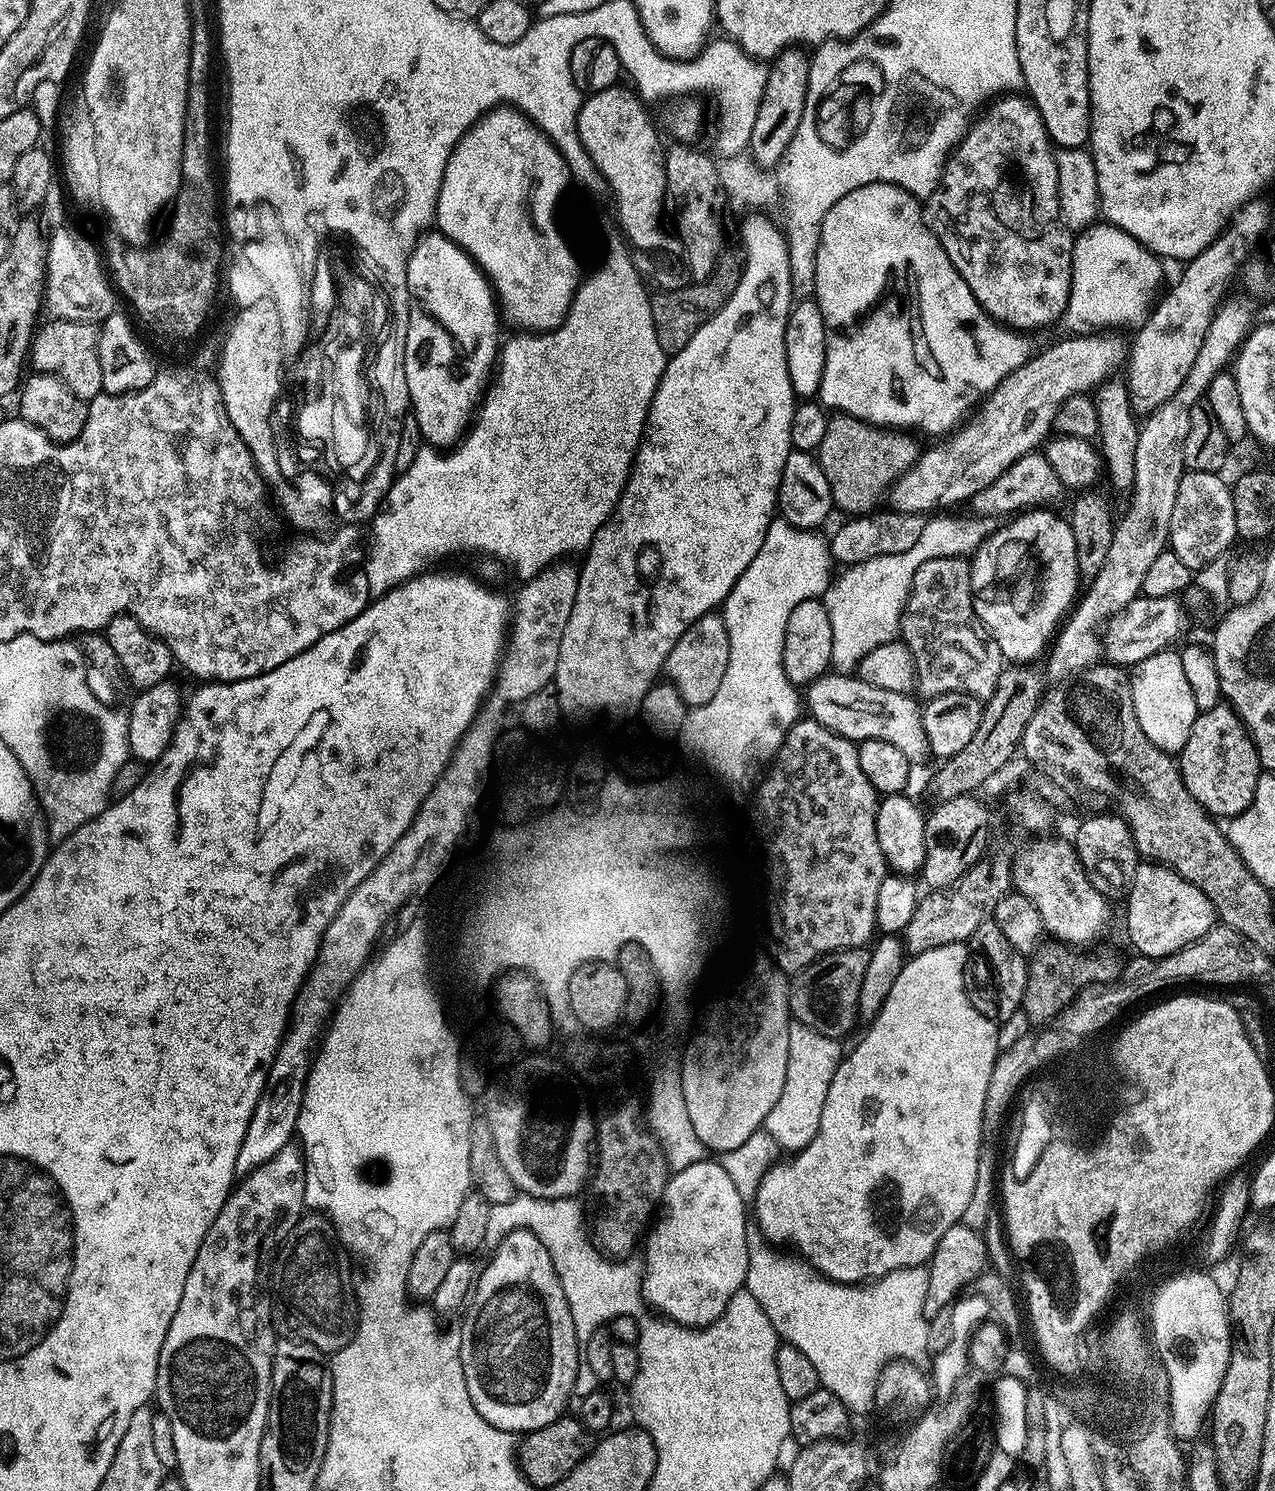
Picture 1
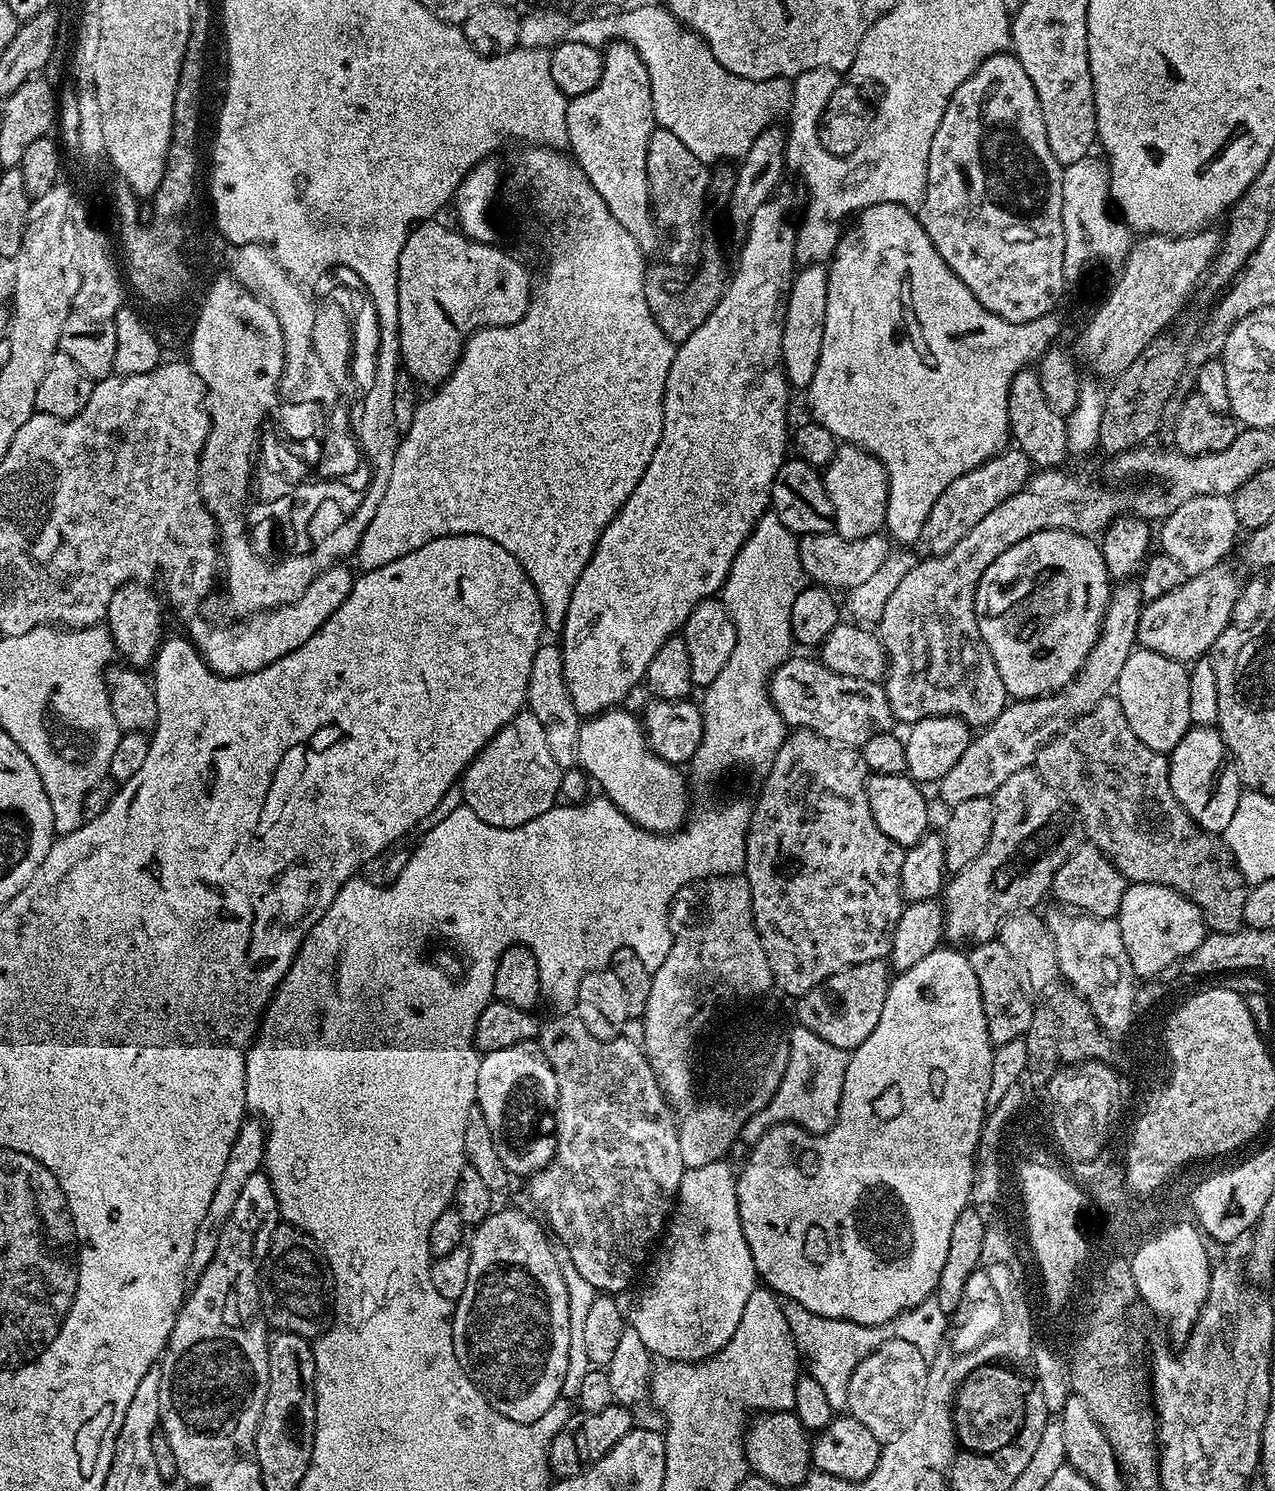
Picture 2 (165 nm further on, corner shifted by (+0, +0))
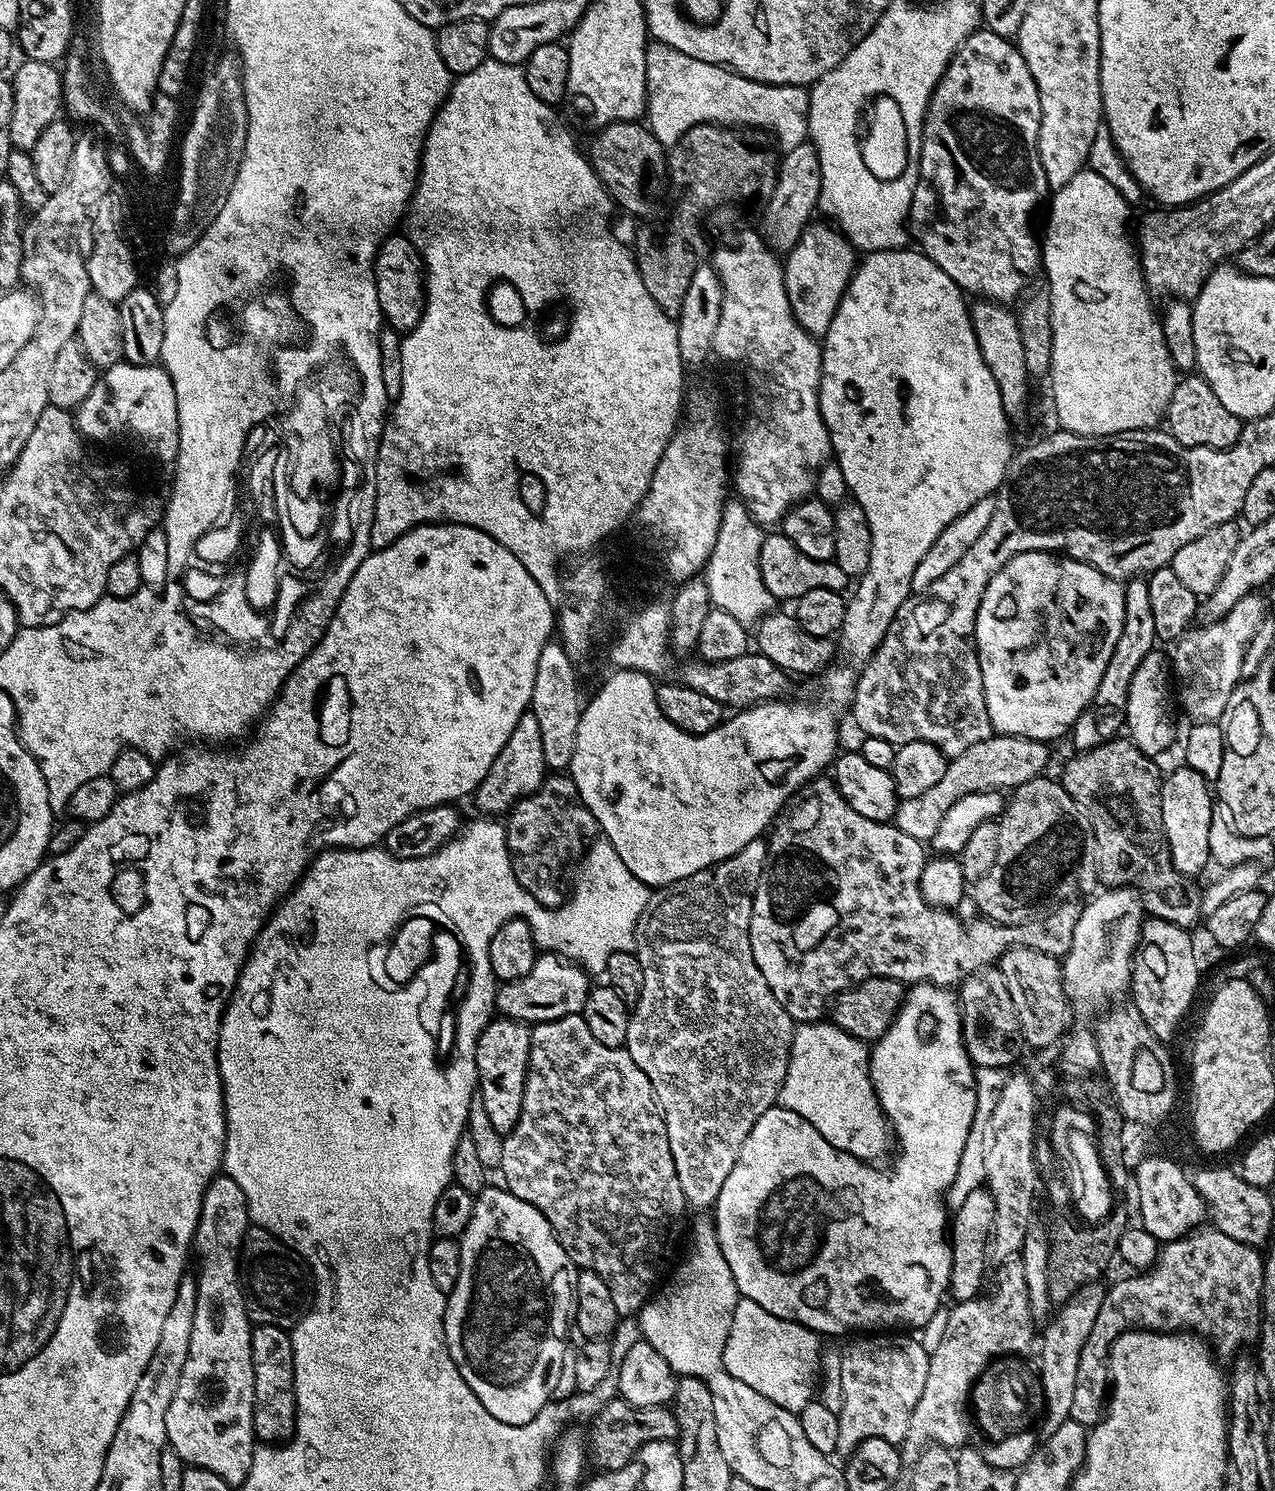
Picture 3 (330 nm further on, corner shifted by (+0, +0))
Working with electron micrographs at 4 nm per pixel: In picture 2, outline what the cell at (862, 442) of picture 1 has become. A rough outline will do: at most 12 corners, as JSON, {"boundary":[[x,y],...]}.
{"boundary":[[841,443],[822,469],[836,535],[885,527],[888,475]]}

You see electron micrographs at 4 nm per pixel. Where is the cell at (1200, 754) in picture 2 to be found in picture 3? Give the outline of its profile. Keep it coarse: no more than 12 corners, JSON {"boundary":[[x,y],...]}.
{"boundary":[[1179,766],[1160,786],[1172,864],[1193,878],[1210,864],[1214,792]]}

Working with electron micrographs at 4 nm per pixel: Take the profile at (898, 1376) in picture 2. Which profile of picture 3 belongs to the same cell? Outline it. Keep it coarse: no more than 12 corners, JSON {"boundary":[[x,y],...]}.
{"boundary":[[908,1334],[840,1352],[838,1449],[903,1445],[929,1353]]}

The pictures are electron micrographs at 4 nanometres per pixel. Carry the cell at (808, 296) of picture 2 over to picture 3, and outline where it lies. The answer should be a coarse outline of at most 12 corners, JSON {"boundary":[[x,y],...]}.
{"boundary":[[809,223],[789,250],[790,310],[823,338],[852,281],[857,249]]}

